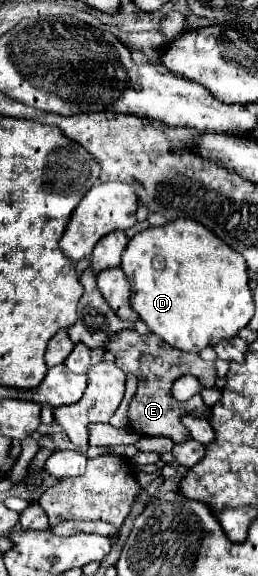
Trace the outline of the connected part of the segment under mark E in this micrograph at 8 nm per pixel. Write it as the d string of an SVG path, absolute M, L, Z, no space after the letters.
M135 329L119 331L107 343L107 351L115 355L115 365L121 371L135 373L139 379L137 393L129 405L129 427L135 433L147 435L147 437L169 437L173 443L183 443L189 439L189 431L183 427L181 417L183 415L193 415L193 417L203 417L203 419L209 417L209 407L205 407L201 395L195 395L189 401L179 403L171 397L171 385L177 377L191 373L199 379L201 385L213 387L217 381L217 371L213 363L203 361L197 353L185 353L163 343L163 339L159 339L159 335L155 333L141 335Z

